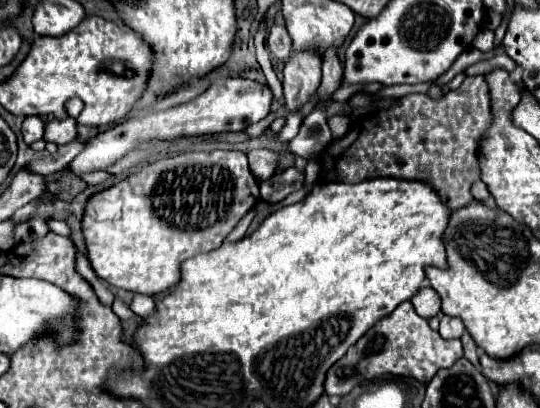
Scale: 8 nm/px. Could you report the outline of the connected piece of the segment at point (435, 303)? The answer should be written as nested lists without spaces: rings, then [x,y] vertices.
[[[431,286],[421,288],[411,298],[411,302],[413,302],[413,306],[415,306],[415,310],[417,310],[417,314],[421,318],[429,320],[429,318],[433,318],[433,316],[437,316],[441,312],[441,298],[439,298],[439,294],[435,290],[431,290]]]

